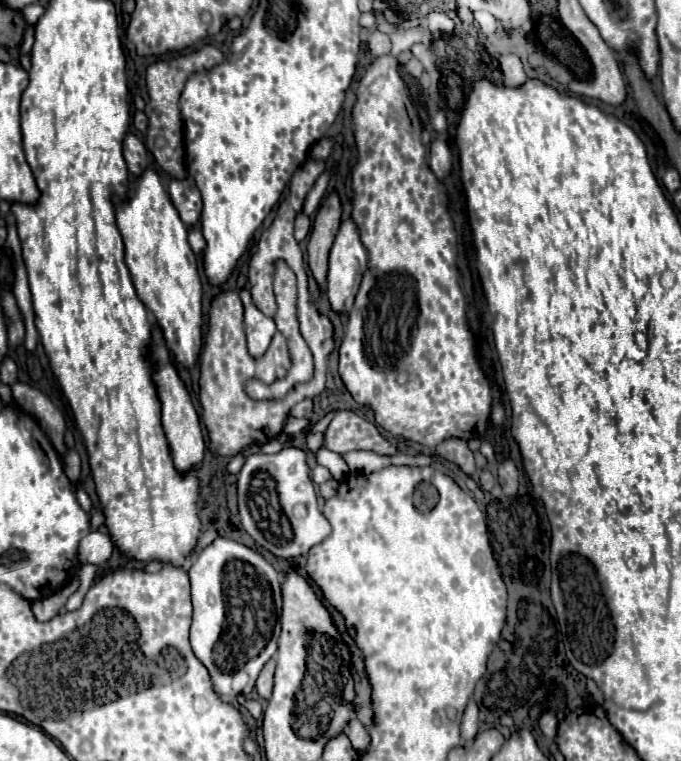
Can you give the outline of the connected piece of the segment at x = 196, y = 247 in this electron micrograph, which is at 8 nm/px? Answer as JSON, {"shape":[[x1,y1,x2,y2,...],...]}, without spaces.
{"shape":[[191,229,191,231,189,231,189,245,191,245,191,249,193,249,195,253,201,253,201,251,203,251,205,239,203,239,203,235,201,235,199,229]]}

